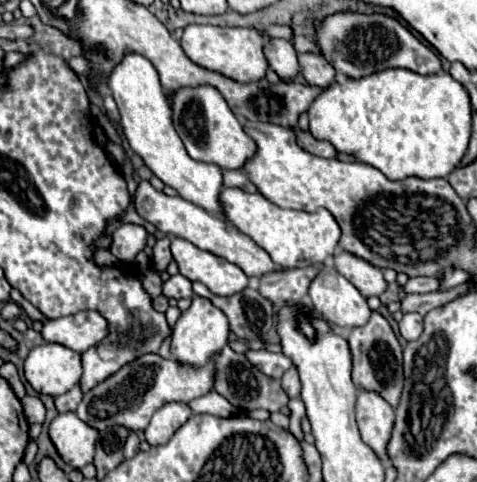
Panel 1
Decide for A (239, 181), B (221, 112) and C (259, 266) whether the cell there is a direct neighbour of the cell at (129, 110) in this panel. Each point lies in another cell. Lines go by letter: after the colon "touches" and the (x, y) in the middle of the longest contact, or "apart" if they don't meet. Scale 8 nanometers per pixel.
A: touches (222, 178)
B: touches (183, 142)
C: touches (199, 206)

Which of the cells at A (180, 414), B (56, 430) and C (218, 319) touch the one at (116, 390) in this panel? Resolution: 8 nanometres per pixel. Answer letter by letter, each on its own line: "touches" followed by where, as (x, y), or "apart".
A: touches (161, 407)
B: touches (85, 422)
C: touches (190, 365)

